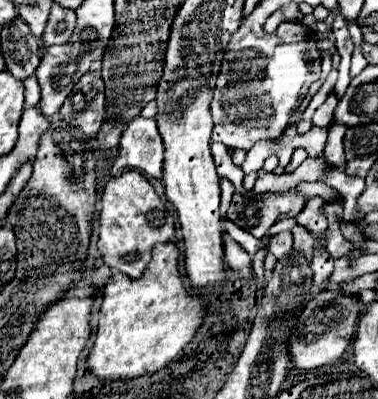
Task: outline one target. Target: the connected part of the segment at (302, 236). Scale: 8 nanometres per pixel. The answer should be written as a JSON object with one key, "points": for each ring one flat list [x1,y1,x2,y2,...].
{"points":[[296,225,296,227,292,229,292,233,294,233,294,249,296,249,296,251,302,251,304,257,310,257,310,259,312,259,312,253,314,253,314,247,316,247,316,245,322,245,322,247,324,247,324,237,316,239,314,235,310,235,310,233,308,233,304,227,300,227,300,225]]}

